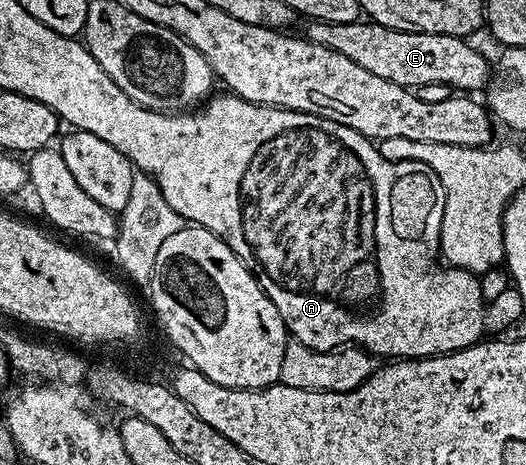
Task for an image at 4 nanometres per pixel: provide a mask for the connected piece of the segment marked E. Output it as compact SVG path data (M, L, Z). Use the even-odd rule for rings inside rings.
M313 20L308 25L303 34L309 41L331 48L347 56L347 60L355 60L359 68L367 68L367 72L383 76L383 80L391 80L391 84L410 88L423 84L447 84L457 92L477 92L473 90L481 89L484 91L490 85L488 60L475 47L468 46L465 38L457 38L453 34L407 32L387 28L372 20L355 22Z

